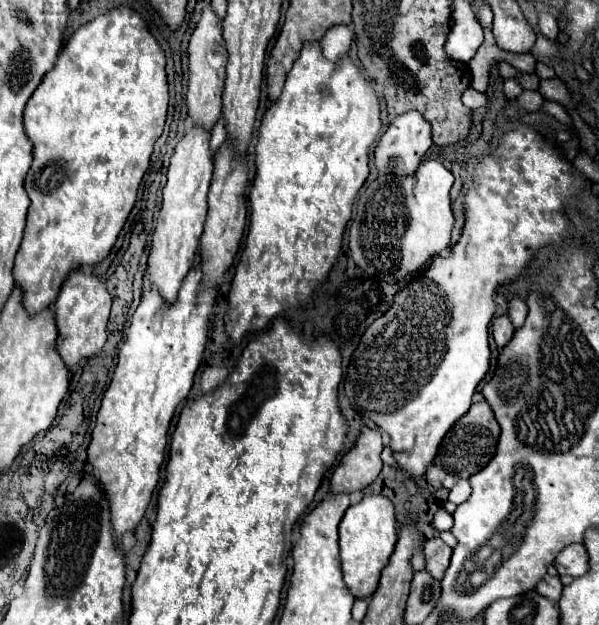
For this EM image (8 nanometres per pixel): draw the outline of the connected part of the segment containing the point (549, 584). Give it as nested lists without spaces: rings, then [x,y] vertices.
[[[545,575],[545,577],[539,581],[539,585],[537,585],[537,593],[539,593],[539,595],[545,595],[545,599],[549,599],[549,601],[553,601],[553,603],[559,603],[561,591],[563,591],[563,585],[561,585],[559,577]]]

